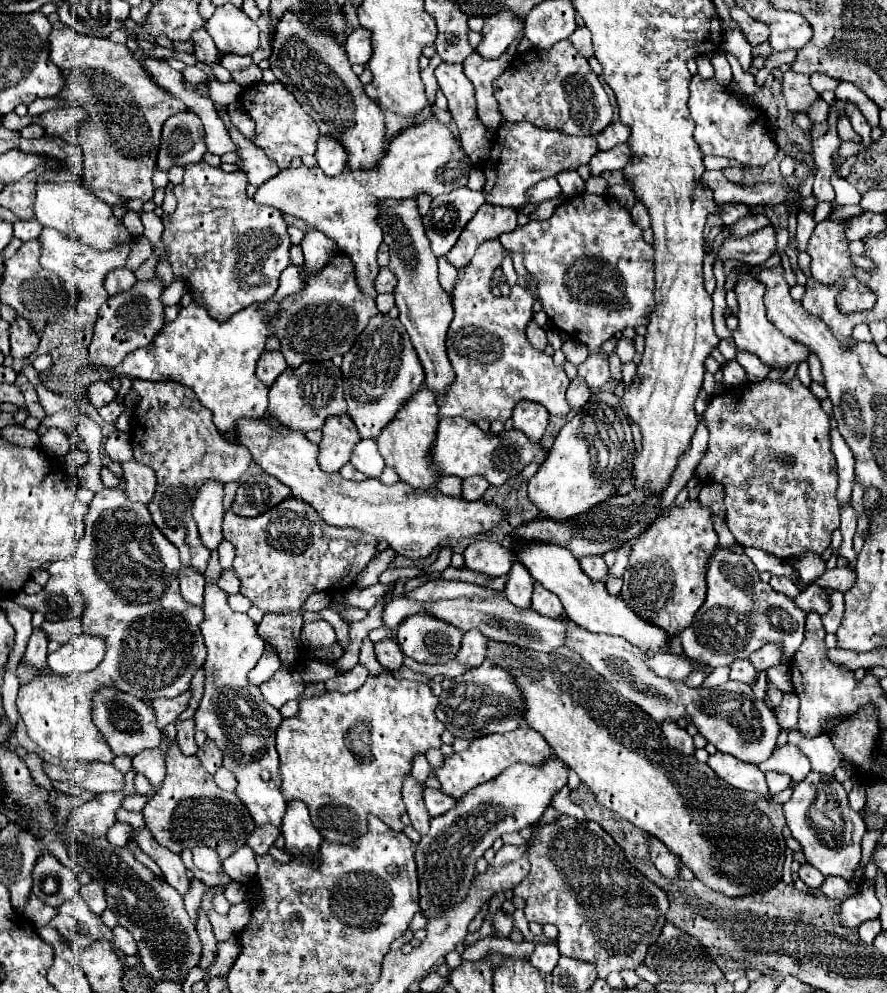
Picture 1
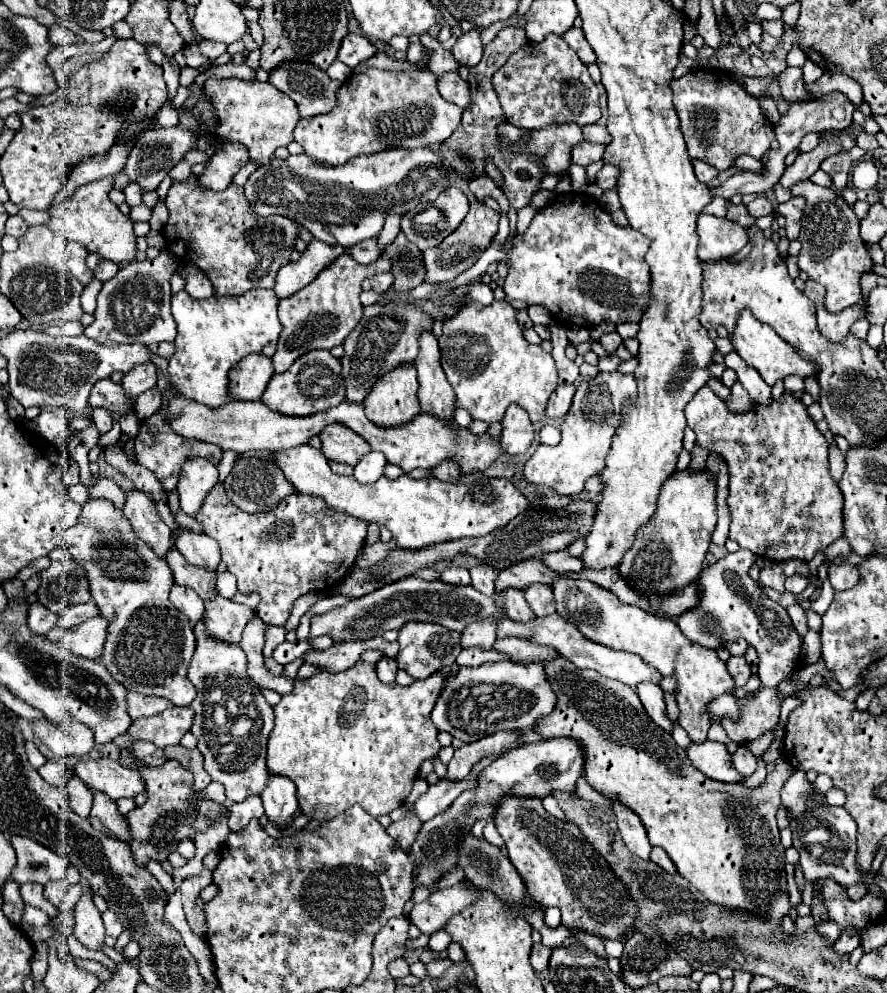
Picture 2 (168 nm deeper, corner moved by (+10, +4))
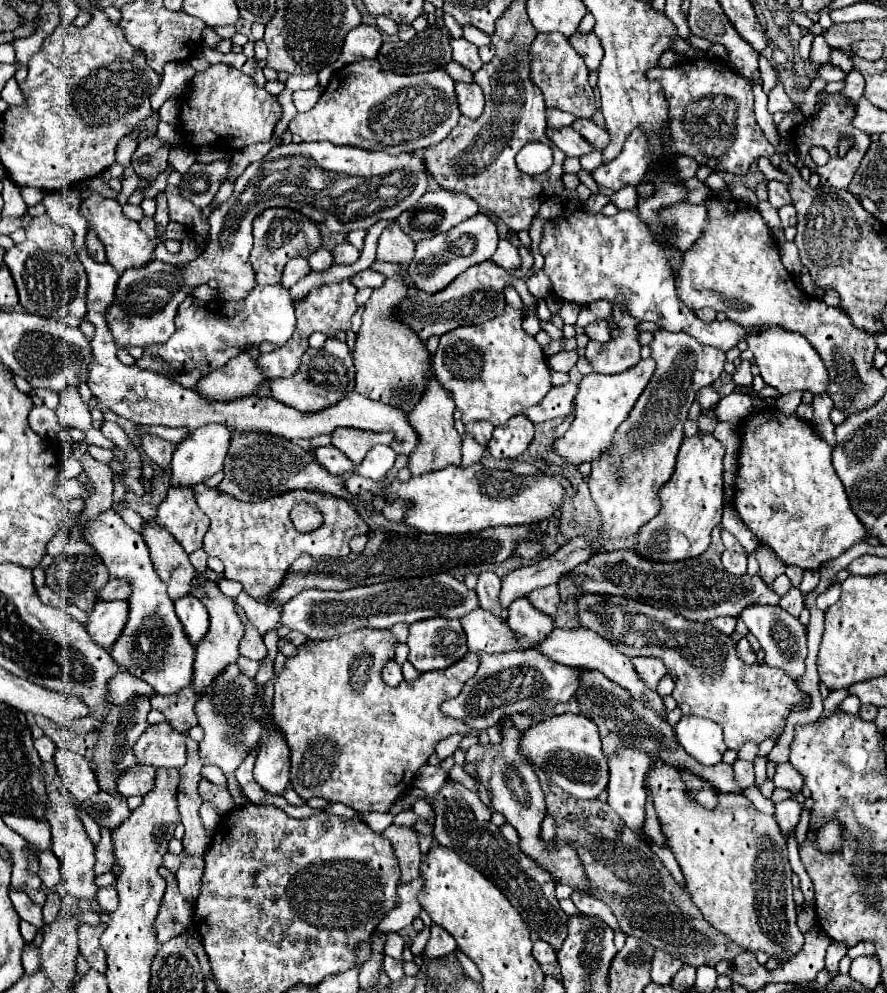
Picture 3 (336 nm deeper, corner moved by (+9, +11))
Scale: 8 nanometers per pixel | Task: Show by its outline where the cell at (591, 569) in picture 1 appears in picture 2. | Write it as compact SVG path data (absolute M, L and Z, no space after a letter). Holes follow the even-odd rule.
M567 550L543 554L541 560L545 562L547 568L553 568L553 572L579 572L583 568L581 562L579 562L579 558L571 556Z

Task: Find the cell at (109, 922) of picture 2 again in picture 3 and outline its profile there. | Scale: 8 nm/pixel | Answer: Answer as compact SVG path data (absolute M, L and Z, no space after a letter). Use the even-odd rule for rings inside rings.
M114 887L98 889L98 897L96 899L102 905L102 909L106 909L108 913L114 913L114 909L118 907L118 893L114 893Z

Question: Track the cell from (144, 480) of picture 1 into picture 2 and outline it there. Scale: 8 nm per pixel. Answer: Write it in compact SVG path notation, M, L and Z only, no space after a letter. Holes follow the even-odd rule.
M141 490L127 492L127 502L123 512L125 518L131 522L135 536L141 538L159 558L165 560L167 552L173 550L171 528L157 516L151 496Z

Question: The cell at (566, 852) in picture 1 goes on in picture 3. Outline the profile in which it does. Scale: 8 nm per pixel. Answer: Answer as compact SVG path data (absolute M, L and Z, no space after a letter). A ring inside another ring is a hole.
M506 723L502 729L500 745L494 745L494 747L492 745L474 745L466 751L466 761L472 761L478 765L478 777L490 795L492 809L502 813L506 817L506 821L518 831L522 853L526 853L542 869L552 873L556 883L568 885L574 891L582 889L582 893L590 893L592 891L590 881L586 881L584 865L582 865L574 845L564 843L564 841L544 841L540 837L540 825L546 817L544 791L540 787L540 781L538 781L534 769L526 761L522 761L522 757L518 755L518 739L520 739L520 731L514 729L510 723Z

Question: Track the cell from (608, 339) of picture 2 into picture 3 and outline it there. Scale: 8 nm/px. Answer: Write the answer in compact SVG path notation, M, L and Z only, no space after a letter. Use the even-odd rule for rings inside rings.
M594 321L594 323L590 323L586 327L586 335L592 341L598 341L598 343L610 341L610 325L608 325L608 321Z

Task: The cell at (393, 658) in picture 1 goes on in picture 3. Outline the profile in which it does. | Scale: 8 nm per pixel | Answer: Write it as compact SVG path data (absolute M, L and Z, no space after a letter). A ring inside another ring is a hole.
M388 661L382 669L382 679L388 683L388 685L398 685L402 681L402 669L396 661Z

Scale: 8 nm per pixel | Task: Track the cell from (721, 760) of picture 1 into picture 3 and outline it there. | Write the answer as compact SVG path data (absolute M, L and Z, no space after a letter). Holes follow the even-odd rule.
M682 717L674 727L678 743L702 765L718 765L726 751L722 727L710 719Z

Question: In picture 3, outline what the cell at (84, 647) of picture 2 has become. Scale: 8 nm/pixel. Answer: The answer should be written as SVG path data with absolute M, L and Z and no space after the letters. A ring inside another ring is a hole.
M102 601L96 603L94 609L88 613L88 621L84 627L90 633L92 641L108 649L118 639L126 623L126 615L128 615L126 601Z

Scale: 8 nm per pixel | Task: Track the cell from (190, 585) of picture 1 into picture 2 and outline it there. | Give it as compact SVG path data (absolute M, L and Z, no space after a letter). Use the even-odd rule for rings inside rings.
M175 584L171 588L171 594L169 594L169 600L171 604L189 618L189 624L195 626L199 620L201 620L201 598L197 596L197 592L193 592L191 588L181 588L179 584Z

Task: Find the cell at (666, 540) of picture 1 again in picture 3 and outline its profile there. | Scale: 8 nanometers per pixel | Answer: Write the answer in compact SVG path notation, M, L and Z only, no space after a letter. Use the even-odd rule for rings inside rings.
M708 433L684 439L674 473L660 489L662 509L652 521L648 521L646 527L638 531L636 553L640 557L658 563L674 563L698 557L708 549L710 533L714 525L720 523L724 509L722 451L722 445Z

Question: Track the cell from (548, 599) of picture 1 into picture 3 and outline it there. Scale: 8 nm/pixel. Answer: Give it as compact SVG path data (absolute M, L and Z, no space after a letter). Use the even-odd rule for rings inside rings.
M550 585L550 587L534 589L532 593L528 593L528 599L530 599L530 603L532 603L536 609L540 609L542 613L554 617L554 609L558 609L558 601L560 601L558 587L556 587L556 585Z

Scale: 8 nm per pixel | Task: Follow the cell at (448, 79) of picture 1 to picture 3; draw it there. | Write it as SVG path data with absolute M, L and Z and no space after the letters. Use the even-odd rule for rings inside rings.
M456 83L456 97L462 115L472 119L482 115L484 97L482 97L482 89L476 83Z

